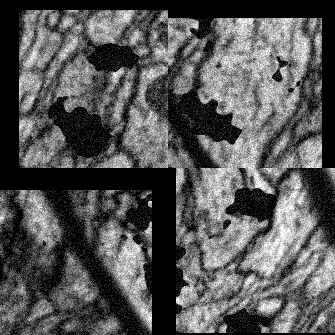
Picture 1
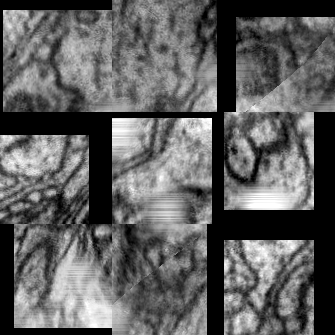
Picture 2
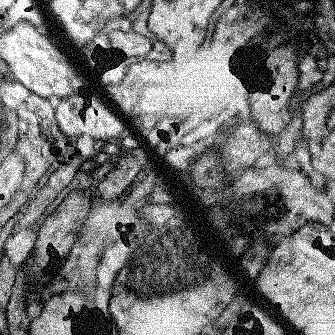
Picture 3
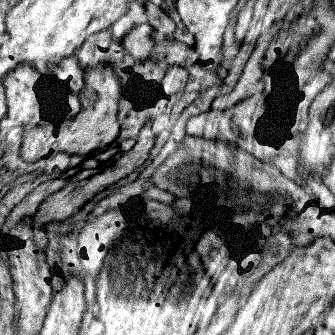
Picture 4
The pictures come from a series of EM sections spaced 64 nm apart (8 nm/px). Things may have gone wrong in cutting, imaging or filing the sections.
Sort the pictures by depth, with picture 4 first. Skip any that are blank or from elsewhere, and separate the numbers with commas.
4, 3, 2, 1

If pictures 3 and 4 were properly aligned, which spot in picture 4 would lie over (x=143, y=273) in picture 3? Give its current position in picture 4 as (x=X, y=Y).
(x=117, y=268)

